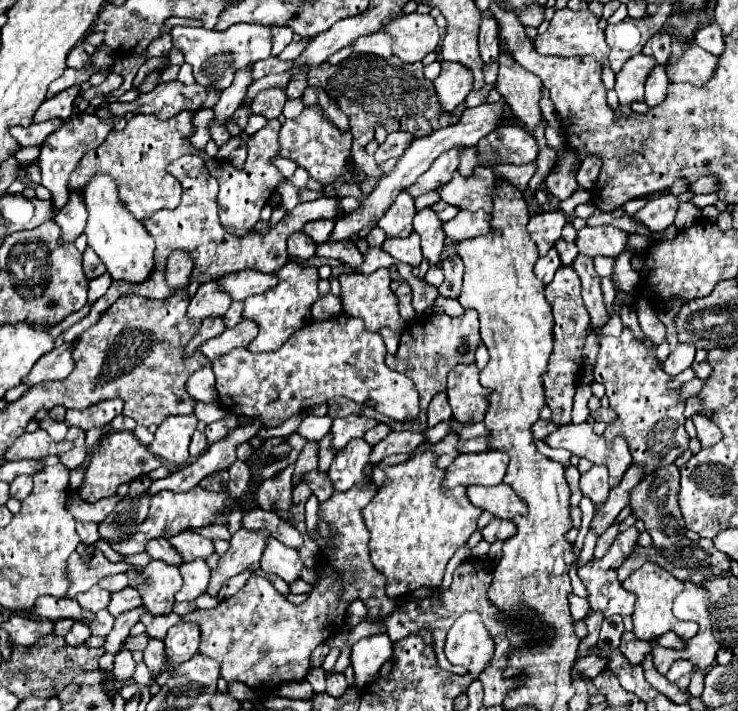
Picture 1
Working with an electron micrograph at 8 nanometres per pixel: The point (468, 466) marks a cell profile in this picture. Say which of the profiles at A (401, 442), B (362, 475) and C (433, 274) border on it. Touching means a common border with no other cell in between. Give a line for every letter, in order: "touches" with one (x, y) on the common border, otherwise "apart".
A: apart
B: apart
C: apart

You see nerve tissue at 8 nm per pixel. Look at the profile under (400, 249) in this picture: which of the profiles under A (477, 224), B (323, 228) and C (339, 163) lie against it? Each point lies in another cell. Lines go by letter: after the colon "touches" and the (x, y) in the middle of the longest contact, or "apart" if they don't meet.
A: apart
B: apart
C: apart

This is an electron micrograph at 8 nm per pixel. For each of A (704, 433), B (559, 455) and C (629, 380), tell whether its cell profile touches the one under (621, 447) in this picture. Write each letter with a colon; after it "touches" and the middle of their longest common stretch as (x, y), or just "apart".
A: apart
B: touches (558, 448)
C: touches (625, 441)

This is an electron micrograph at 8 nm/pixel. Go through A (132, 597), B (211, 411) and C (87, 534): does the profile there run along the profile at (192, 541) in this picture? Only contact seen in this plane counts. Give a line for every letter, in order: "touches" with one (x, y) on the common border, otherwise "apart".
A: apart
B: apart
C: apart

